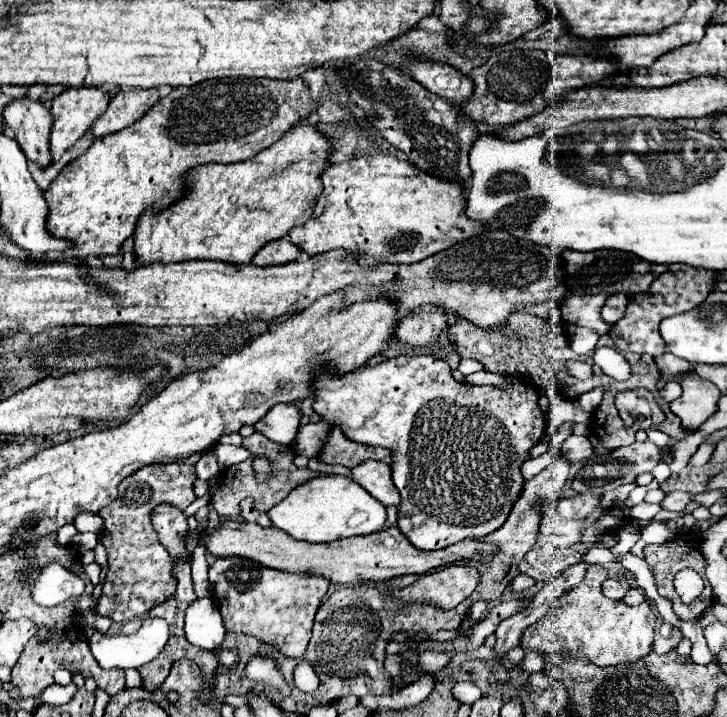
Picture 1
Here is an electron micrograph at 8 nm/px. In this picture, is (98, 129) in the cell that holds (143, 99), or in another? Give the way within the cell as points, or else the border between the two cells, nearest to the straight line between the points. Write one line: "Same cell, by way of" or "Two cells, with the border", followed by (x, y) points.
Same cell, by way of (110, 126)

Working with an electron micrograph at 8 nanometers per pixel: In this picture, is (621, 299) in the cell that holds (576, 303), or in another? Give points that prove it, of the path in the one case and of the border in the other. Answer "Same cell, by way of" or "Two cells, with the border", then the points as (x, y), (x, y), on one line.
Two cells, with the border (610, 327), (603, 322), (600, 313), (607, 298), (612, 295)

